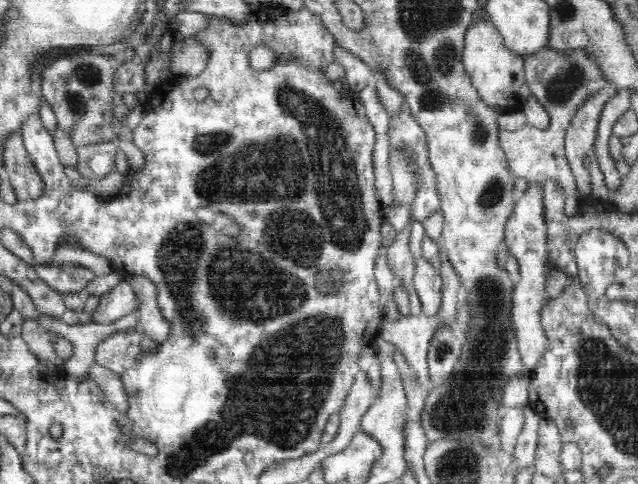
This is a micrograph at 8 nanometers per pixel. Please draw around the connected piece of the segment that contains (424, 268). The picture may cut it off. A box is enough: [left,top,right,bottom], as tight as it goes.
[412,257,443,315]

